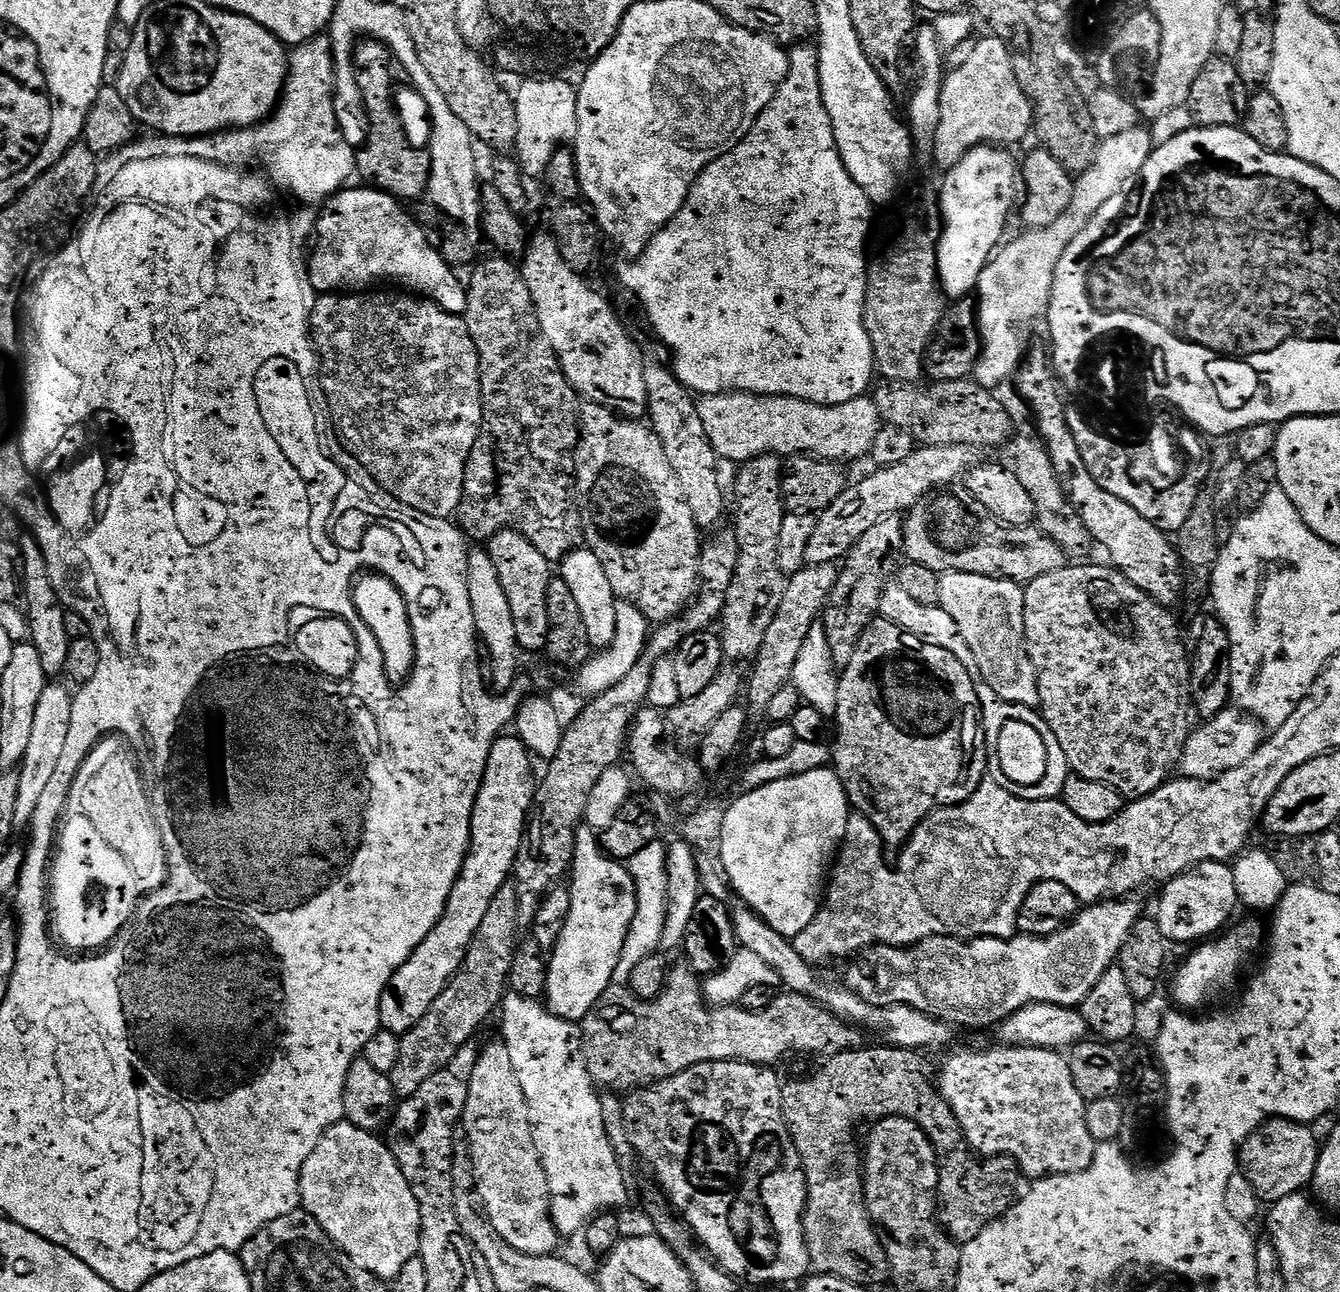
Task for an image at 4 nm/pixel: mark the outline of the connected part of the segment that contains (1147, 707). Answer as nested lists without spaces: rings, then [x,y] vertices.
[[[1080,562],[1077,568],[1072,566],[1065,566],[1062,570],[1054,570],[1054,574],[1042,574],[1042,578],[1034,578],[1024,588],[1024,643],[1028,649],[1028,659],[1032,662],[1032,672],[1036,676],[1036,696],[1040,699],[1038,711],[1043,716],[1044,721],[1050,726],[1050,730],[1054,730],[1054,738],[1058,738],[1058,746],[1062,746],[1062,750],[1066,754],[1066,762],[1069,769],[1075,775],[1082,778],[1090,778],[1090,782],[1102,782],[1106,786],[1110,786],[1114,790],[1118,790],[1129,801],[1141,800],[1143,796],[1149,796],[1154,790],[1158,790],[1163,784],[1168,783],[1170,777],[1177,771],[1180,759],[1184,753],[1184,743],[1188,741],[1188,734],[1190,725],[1188,723],[1194,720],[1194,705],[1192,702],[1192,691],[1190,690],[1190,674],[1192,673],[1192,666],[1190,663],[1189,649],[1184,649],[1184,640],[1180,637],[1180,624],[1176,621],[1176,616],[1171,607],[1159,604],[1154,598],[1150,598],[1142,590],[1138,590],[1138,586],[1134,586],[1134,582],[1127,580],[1122,573],[1116,571],[1115,567],[1107,566],[1103,568],[1100,564],[1084,564],[1088,562]]]

